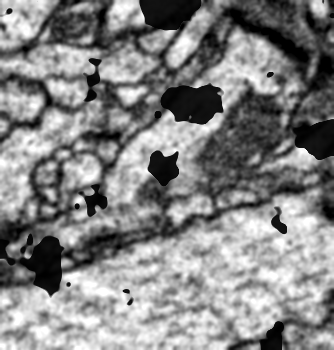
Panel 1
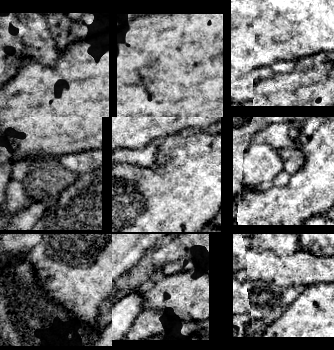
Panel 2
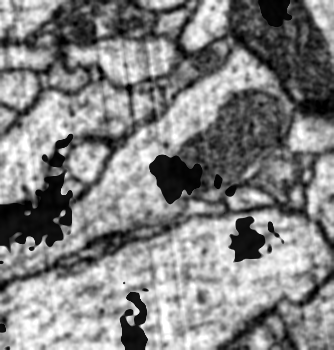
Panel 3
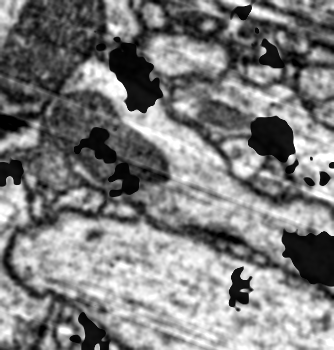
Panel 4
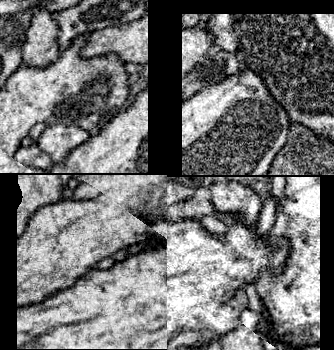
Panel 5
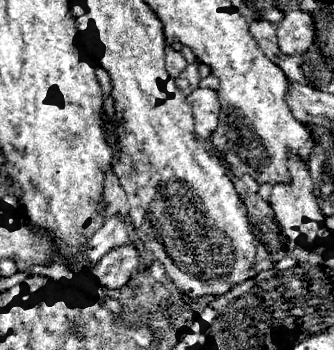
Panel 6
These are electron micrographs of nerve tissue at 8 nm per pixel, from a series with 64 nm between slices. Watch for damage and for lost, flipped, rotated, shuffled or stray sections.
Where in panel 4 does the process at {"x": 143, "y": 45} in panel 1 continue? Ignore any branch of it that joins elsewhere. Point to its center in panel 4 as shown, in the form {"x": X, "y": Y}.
{"x": 152, "y": 13}

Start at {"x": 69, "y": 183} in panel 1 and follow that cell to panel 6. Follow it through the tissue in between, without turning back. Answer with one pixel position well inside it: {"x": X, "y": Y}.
{"x": 205, "y": 106}

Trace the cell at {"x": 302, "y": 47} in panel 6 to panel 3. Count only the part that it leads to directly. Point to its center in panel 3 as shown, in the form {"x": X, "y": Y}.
{"x": 18, "y": 90}

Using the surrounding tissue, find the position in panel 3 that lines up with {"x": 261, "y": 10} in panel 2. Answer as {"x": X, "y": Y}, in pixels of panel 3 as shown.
{"x": 89, "y": 317}

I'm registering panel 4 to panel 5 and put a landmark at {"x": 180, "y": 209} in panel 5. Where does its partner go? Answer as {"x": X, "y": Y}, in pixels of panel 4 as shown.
{"x": 127, "y": 216}

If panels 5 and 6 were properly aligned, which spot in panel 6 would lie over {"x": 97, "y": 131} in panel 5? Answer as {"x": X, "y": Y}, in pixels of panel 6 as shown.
{"x": 206, "y": 141}

